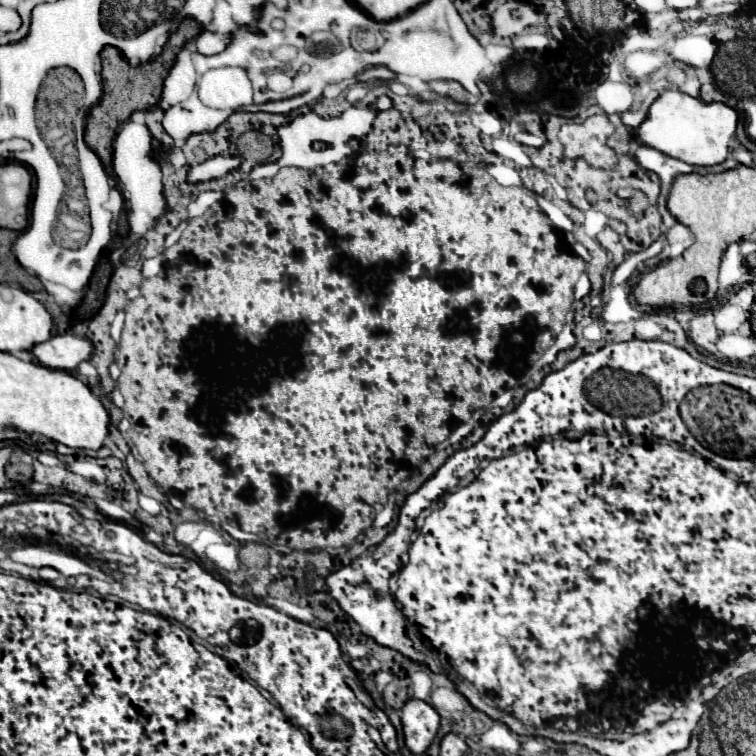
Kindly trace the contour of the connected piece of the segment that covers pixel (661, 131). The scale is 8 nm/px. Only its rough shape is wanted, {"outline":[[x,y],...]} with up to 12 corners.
{"outline":[[664,90],[632,140],[696,166],[726,160],[738,112]]}

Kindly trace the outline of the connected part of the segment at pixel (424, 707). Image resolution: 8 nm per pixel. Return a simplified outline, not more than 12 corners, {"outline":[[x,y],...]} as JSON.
{"outline":[[424,700],[402,706],[406,746],[422,754],[440,726],[438,712]]}

